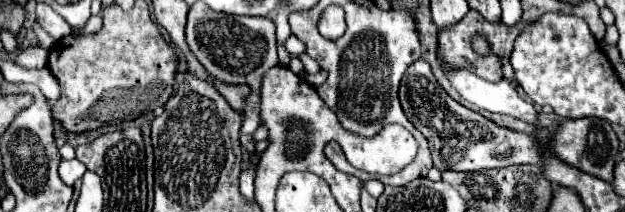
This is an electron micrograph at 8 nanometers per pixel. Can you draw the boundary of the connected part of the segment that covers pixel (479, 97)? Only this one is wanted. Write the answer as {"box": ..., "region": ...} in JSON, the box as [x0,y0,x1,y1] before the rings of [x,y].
{"box":[444,69,536,123],"region":[[[444,69],[444,75],[452,83],[452,87],[460,93],[460,97],[470,101],[472,105],[492,113],[508,113],[528,123],[536,121],[534,105],[520,99],[516,89],[506,79],[490,83],[468,69],[450,69],[450,71]]]}

